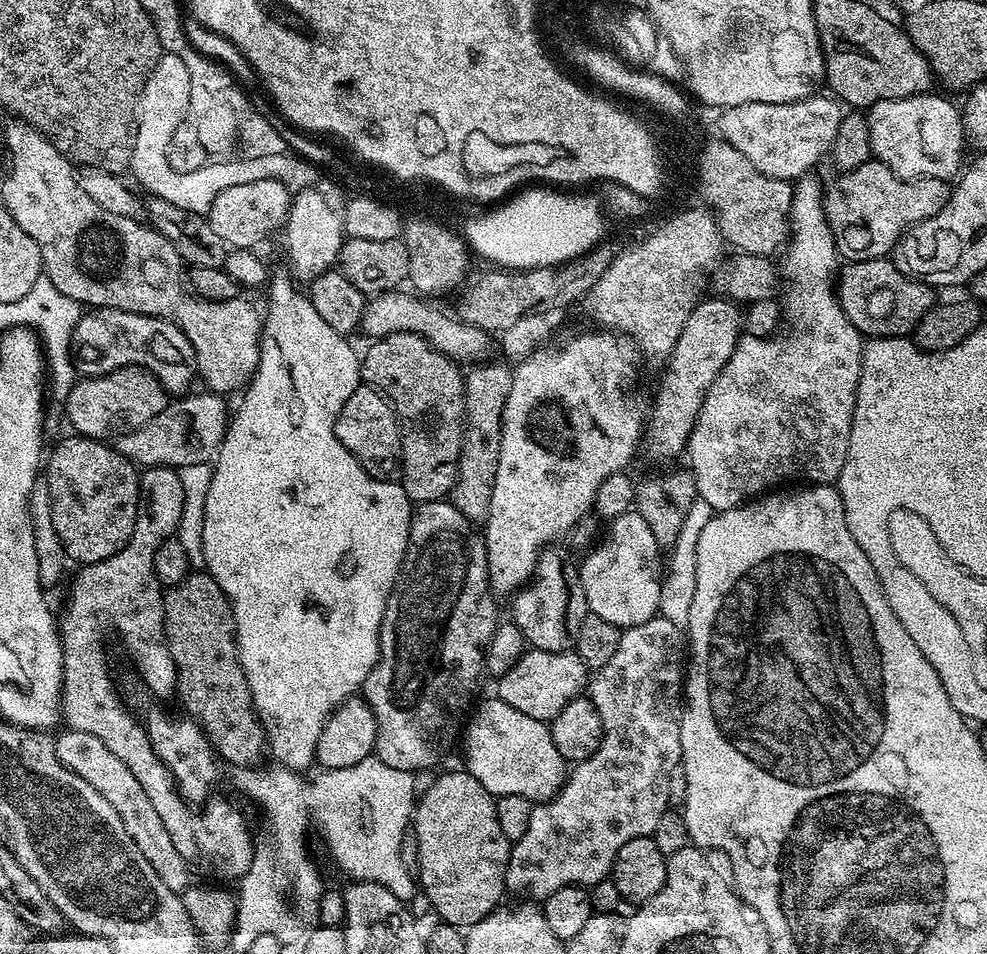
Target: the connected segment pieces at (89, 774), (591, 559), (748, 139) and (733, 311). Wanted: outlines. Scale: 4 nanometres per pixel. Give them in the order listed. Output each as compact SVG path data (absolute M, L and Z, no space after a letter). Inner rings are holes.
M68 728L61 736L57 735L55 741L56 753L60 761L71 772L78 774L78 778L90 782L90 786L94 786L94 790L98 790L98 794L102 794L102 798L106 798L106 802L110 802L110 806L118 810L118 818L122 818L122 826L126 826L126 834L134 838L134 842L140 847L150 866L154 866L154 870L163 875L164 885L177 890L189 887L188 864L182 858L182 854L178 854L166 826L162 826L162 818L158 818L157 812L154 811L154 802L146 798L146 790L142 790L138 778L134 778L134 774L126 770L122 758L117 758L101 740L94 738L94 734L82 734L82 730Z
M635 510L614 518L607 528L608 533L605 534L604 541L600 545L597 543L587 553L589 556L580 564L580 588L584 591L584 600L588 603L587 611L591 615L603 618L621 630L633 628L652 619L660 611L662 549L654 538L654 532L650 530L650 526L646 526L646 518L642 518L642 514L638 514Z
M816 94L809 99L799 100L793 104L746 102L742 106L725 108L719 113L719 135L730 146L734 146L734 150L738 150L745 156L750 162L750 166L754 166L754 170L758 170L770 178L795 182L799 180L801 176L811 173L813 171L812 167L814 167L823 156L825 159L825 157L831 153L834 136L838 134L840 117L842 115L841 105L837 103L831 95L820 95L821 94Z
M727 298L716 300L701 299L700 303L690 310L690 318L682 326L682 334L678 334L678 342L674 350L668 355L663 365L664 377L656 388L656 397L650 400L651 408L646 416L646 427L643 434L643 451L648 451L652 460L672 460L676 455L683 453L688 447L688 439L694 430L694 422L702 410L702 402L714 382L714 378L730 362L730 354L734 354L734 346L742 335L742 308L739 303Z

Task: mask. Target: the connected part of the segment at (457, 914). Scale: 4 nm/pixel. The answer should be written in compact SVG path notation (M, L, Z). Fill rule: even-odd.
M466 770L460 772L448 772L445 776L440 776L428 789L419 793L418 799L414 805L414 832L416 828L416 860L420 863L420 876L418 872L418 884L427 898L432 903L433 913L437 917L441 916L445 925L451 926L457 930L467 930L472 925L477 924L482 918L486 918L491 912L497 911L501 907L500 899L506 896L504 887L504 879L506 878L506 870L508 869L508 859L512 853L512 844L506 838L506 834L502 834L502 826L498 826L498 814L496 813L496 802L491 792L488 792L482 782L474 779Z

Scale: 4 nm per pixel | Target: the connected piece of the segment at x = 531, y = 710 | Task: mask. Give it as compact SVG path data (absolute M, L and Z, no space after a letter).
M537 648L525 651L524 656L506 674L499 677L499 703L514 706L516 712L527 714L532 720L550 722L568 705L585 691L590 680L589 669L575 651L547 652Z

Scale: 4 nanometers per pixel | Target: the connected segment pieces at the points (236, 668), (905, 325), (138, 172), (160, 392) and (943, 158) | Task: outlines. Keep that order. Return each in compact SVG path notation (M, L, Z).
M189 571L188 577L164 592L164 633L176 667L175 695L180 696L184 703L183 711L199 724L221 761L226 760L236 768L259 765L260 755L266 752L264 727L256 716L250 698L250 686L246 686L246 674L238 658L234 614L222 586L218 586L218 582L214 582L207 571Z
M891 259L853 260L845 263L838 272L836 296L840 300L842 310L850 322L865 338L873 336L908 336L915 333L918 322L922 322L924 315L937 303L938 297L931 284L924 284L921 280L911 280L898 266L894 266Z
M167 54L161 55L153 71L149 72L144 81L144 93L140 96L138 105L138 123L136 126L136 141L132 151L131 175L136 175L140 184L145 184L149 197L157 196L163 200L172 200L174 206L182 206L182 210L207 213L215 196L226 186L238 186L255 180L275 180L287 177L289 157L274 158L274 162L254 162L254 166L242 166L237 174L222 174L218 170L205 170L204 174L177 177L168 172L166 164L162 162L162 146L165 145L175 119L183 113L187 98L189 98L188 80L183 73L183 63L179 58Z
M129 366L119 368L105 376L89 376L77 379L70 394L63 397L64 412L72 423L71 431L78 436L88 436L92 440L115 441L117 436L137 432L154 414L170 402L169 393L144 368Z
M925 94L897 100L883 100L867 109L873 157L883 162L895 176L901 176L904 180L931 178L951 181L953 178L959 177L965 167L966 137L961 109L957 105L955 108L950 101L943 100L942 97L936 95Z

